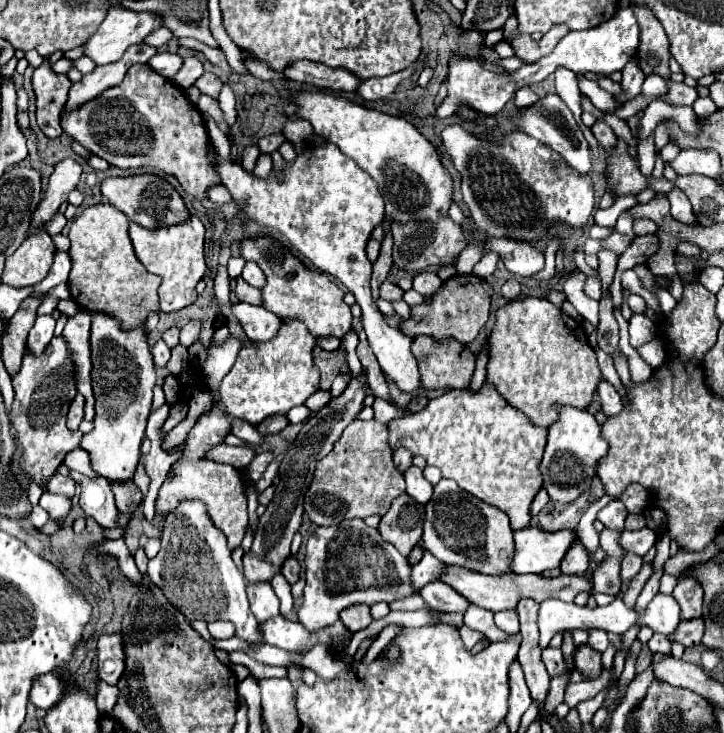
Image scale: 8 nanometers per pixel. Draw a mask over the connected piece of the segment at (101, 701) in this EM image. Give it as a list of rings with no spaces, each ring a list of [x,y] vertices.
[[[101,680],[97,682],[97,696],[95,696],[95,702],[97,702],[97,708],[101,712],[101,716],[107,716],[113,712],[113,706],[117,702],[117,688],[115,686],[109,686],[109,684],[103,684]]]

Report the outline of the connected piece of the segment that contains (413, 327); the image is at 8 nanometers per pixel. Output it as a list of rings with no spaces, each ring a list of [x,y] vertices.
[[[453,276],[443,286],[439,292],[427,298],[425,304],[421,306],[411,306],[411,318],[401,322],[403,334],[409,338],[417,334],[429,334],[433,338],[445,338],[453,336],[463,344],[469,344],[471,340],[477,338],[479,330],[485,326],[489,318],[489,306],[491,306],[491,288],[487,286],[485,280],[477,276]]]

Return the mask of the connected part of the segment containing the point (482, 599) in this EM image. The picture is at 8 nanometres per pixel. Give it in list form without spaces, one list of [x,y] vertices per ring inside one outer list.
[[[447,566],[447,570],[441,574],[441,580],[453,586],[459,594],[463,594],[471,604],[477,604],[487,610],[505,610],[515,608],[519,598],[533,598],[535,602],[541,602],[545,598],[559,598],[565,602],[573,602],[573,598],[579,592],[591,592],[591,584],[583,580],[581,576],[557,576],[557,578],[545,578],[541,574],[501,574],[501,576],[485,576],[473,570],[463,570],[459,566]]]

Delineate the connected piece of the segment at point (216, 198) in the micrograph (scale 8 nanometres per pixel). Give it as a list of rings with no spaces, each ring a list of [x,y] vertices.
[[[215,186],[211,192],[209,192],[209,196],[207,196],[211,202],[215,202],[215,204],[229,204],[233,198],[231,198],[231,194],[229,194],[229,190],[225,188],[225,186]]]

